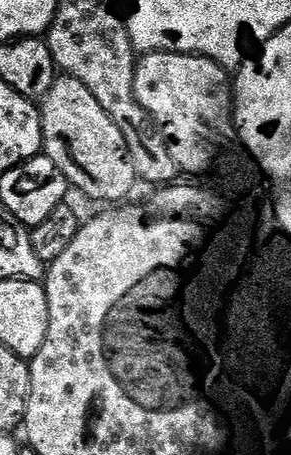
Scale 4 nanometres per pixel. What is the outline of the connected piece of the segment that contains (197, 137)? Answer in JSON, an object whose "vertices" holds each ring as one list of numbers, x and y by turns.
{"vertices":[[147,53,138,60,135,71,135,99,143,107,145,116,161,132,167,155,182,174,204,174,218,160,225,140,231,137,233,120,233,87,230,74,219,63,206,57,195,57,191,53]]}

